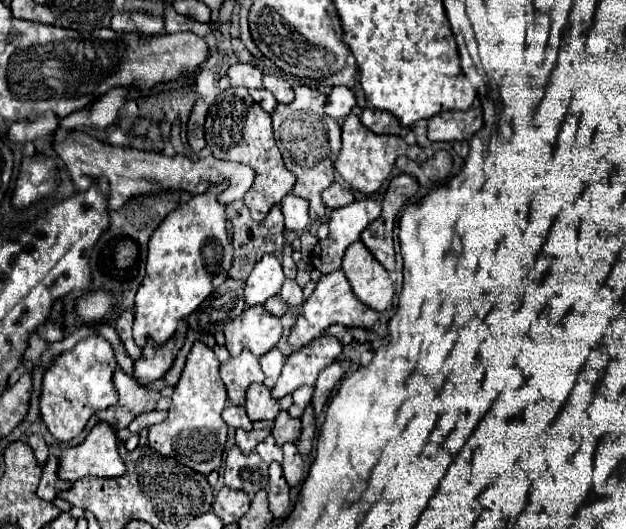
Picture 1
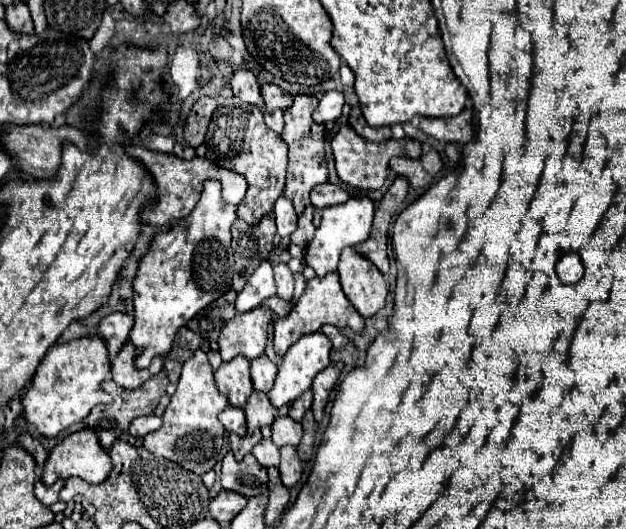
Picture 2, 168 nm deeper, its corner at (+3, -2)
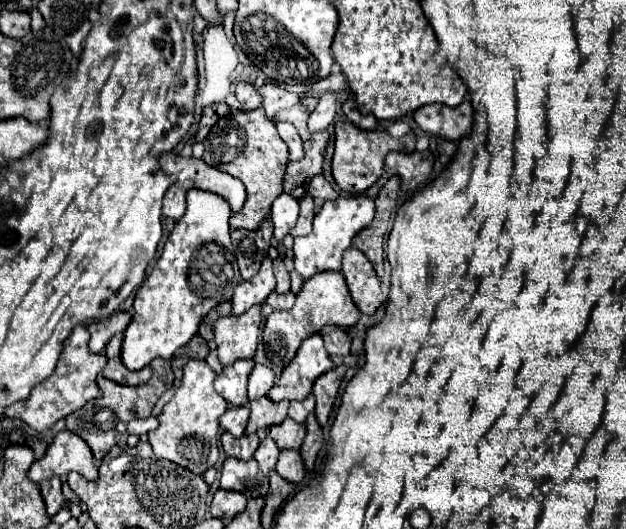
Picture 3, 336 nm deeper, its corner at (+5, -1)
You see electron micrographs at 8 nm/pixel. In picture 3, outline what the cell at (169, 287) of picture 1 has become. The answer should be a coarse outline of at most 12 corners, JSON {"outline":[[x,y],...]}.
{"outline":[[187,191],[121,345],[171,359],[241,273],[223,197]]}

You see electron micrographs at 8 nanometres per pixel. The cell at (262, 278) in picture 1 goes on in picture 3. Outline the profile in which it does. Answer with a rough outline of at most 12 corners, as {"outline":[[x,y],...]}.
{"outline":[[271,259],[233,293],[233,315],[263,305],[275,291]]}

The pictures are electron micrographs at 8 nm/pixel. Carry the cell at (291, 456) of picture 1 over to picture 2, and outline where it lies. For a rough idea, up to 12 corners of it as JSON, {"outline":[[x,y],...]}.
{"outline":[[293,446],[281,448],[281,480],[287,488],[301,480],[303,468]]}

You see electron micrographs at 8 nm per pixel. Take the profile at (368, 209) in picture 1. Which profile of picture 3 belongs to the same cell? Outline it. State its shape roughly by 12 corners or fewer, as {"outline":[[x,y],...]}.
{"outline":[[373,199],[325,201],[313,231],[295,237],[295,271],[307,281],[341,271],[351,239],[371,225]]}

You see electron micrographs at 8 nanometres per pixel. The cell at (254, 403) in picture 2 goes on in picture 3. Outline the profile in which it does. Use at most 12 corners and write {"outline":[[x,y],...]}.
{"outline":[[267,397],[251,403],[245,433],[279,425],[287,417],[289,401]]}

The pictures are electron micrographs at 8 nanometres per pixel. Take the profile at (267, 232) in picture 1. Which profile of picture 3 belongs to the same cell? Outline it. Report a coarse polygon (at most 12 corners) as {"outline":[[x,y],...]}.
{"outline":[[273,223],[231,233],[243,279],[257,275],[267,257]]}

